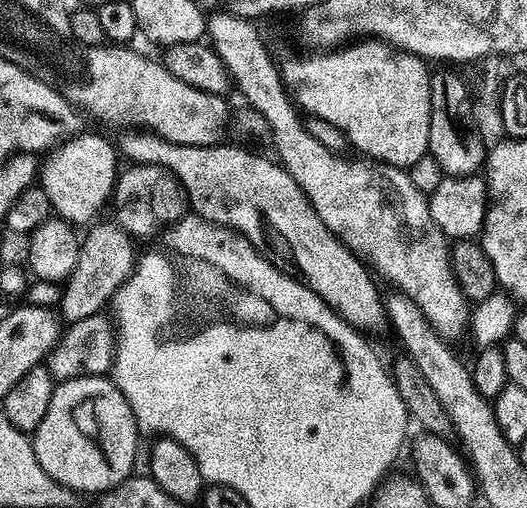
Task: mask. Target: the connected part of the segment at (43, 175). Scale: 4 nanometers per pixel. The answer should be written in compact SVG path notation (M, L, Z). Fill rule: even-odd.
M77 133L56 143L43 156L38 167L38 186L46 193L53 212L73 225L88 225L113 198L116 185L116 151L98 135ZM45 158L45 159L44 159ZM96 215L96 216L95 216Z

